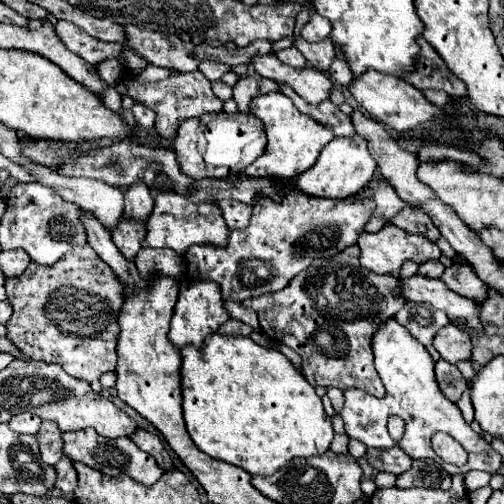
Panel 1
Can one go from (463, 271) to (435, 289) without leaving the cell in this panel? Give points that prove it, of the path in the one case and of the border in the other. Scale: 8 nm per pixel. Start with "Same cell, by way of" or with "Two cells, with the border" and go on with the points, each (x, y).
Two cells, with the border (441, 279), (448, 288), (455, 290), (460, 296), (469, 298), (479, 305)

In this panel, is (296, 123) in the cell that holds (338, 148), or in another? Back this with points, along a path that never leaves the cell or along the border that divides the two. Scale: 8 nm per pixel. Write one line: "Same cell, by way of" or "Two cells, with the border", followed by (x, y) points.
Two cells, with the border (296, 179), (302, 175), (302, 172), (306, 172), (306, 170), (314, 167), (316, 160), (319, 160), (320, 152), (335, 137)

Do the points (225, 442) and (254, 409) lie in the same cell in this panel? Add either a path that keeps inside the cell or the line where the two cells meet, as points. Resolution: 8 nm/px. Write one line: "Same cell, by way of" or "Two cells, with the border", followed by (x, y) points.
Same cell, by way of (233, 424)

